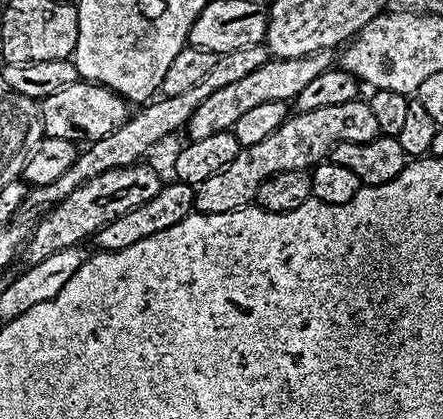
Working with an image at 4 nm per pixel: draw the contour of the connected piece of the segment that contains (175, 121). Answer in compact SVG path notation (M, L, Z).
M262 43L248 45L244 49L236 49L227 55L218 56L218 61L212 67L210 75L204 77L194 87L180 93L179 96L158 97L147 102L141 109L135 110L125 123L121 123L116 130L108 133L108 137L93 140L87 146L90 148L87 151L85 148L79 154L77 161L72 165L72 169L68 169L68 173L56 177L56 181L52 181L48 185L31 186L28 197L24 199L24 205L20 205L17 218L22 221L31 221L30 219L34 218L34 220L37 220L56 207L60 201L64 201L64 197L68 197L68 193L72 193L80 184L88 182L92 177L117 167L132 167L135 163L145 160L147 158L145 155L161 139L168 138L173 131L178 131L181 127L183 130L189 124L192 113L196 113L196 107L206 97L212 97L212 93L216 89L224 89L224 85L232 85L233 82L248 77L248 73L260 69L260 65L264 65L267 58L268 51Z

